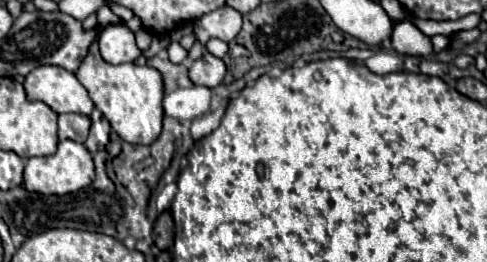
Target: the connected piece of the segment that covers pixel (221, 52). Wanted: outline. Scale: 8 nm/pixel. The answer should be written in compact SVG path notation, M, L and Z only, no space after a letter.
M211 38L211 40L205 44L205 48L207 48L213 56L217 56L217 58L223 58L223 56L227 54L227 42L217 40L217 38Z

